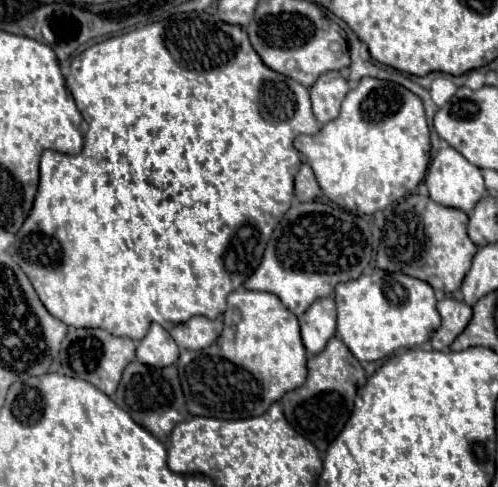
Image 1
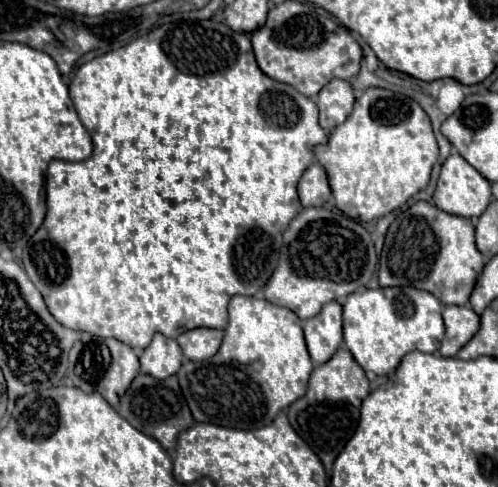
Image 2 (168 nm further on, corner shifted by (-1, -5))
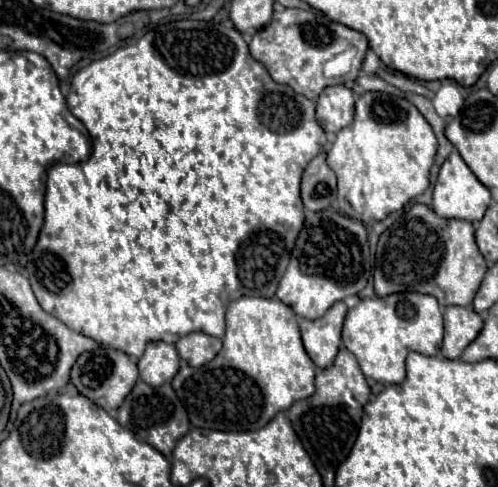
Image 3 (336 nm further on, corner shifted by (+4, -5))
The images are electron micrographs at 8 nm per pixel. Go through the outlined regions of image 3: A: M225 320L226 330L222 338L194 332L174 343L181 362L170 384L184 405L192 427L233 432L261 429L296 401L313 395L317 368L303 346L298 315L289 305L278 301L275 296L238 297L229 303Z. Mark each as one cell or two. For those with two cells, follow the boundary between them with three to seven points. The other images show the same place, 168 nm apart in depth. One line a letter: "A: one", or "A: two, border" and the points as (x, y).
A: two, border (222, 338), (220, 351), (204, 364), (193, 366), (183, 359), (181, 361)

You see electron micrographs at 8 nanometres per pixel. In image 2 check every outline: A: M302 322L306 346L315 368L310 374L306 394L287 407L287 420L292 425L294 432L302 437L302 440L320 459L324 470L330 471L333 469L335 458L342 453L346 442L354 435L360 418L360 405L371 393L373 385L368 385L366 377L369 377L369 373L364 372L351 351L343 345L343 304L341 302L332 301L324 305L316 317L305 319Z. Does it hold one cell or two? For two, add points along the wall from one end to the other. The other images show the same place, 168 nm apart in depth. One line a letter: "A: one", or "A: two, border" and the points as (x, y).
A: two, border (342, 345), (325, 362), (315, 366)

